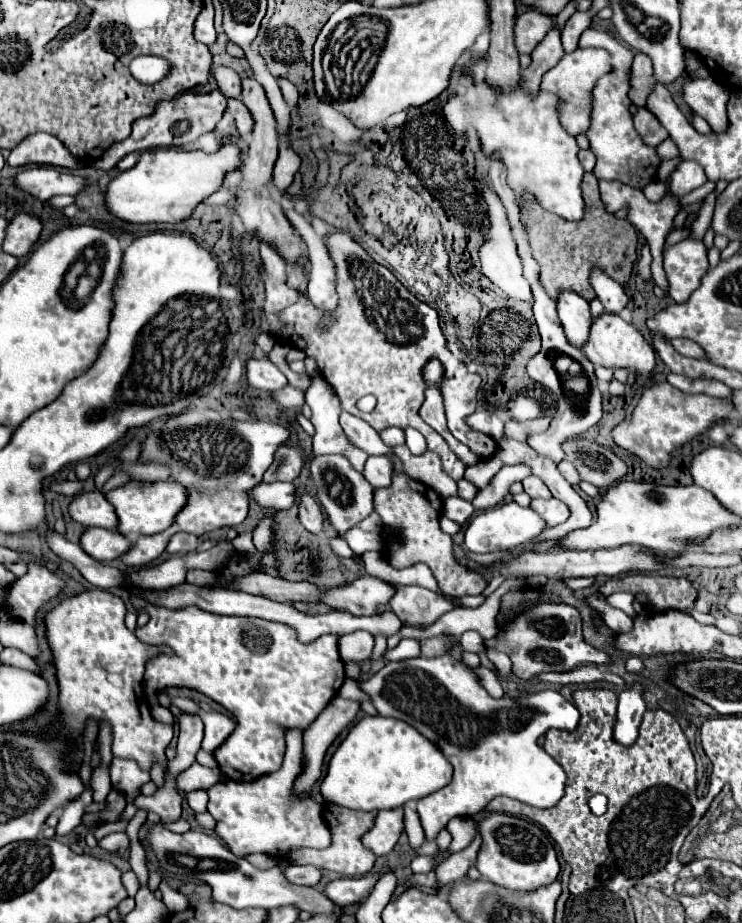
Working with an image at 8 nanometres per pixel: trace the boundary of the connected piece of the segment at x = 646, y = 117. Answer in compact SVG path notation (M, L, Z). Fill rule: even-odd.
M637 107L635 115L633 115L633 125L635 125L637 133L643 137L643 141L651 147L657 147L659 143L663 143L669 137L665 127L661 127L659 119L655 115L651 115L651 111L647 107Z

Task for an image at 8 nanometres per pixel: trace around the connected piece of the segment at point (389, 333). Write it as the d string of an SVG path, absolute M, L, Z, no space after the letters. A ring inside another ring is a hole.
M331 233L325 243L337 271L339 305L335 323L329 323L329 327L321 327L321 311L317 311L317 307L313 307L313 303L305 299L307 273L301 265L297 265L293 271L287 273L287 285L299 293L299 301L279 313L283 327L273 333L277 335L275 339L279 343L305 351L307 357L315 359L319 373L335 389L337 397L341 399L341 407L347 413L365 419L375 431L383 431L387 427L417 429L425 437L427 449L441 455L443 469L447 471L447 475L451 475L455 481L463 479L467 465L457 459L457 455L449 451L445 439L437 435L437 431L433 431L419 417L419 407L425 401L425 383L421 377L421 367L431 357L441 359L441 363L445 365L445 379L441 391L449 431L455 435L455 439L469 445L469 449L477 457L489 459L497 451L495 439L471 429L465 423L465 417L469 417L477 409L477 391L481 387L481 377L471 375L467 367L459 359L455 359L453 353L447 349L447 339L439 327L437 311L427 303L419 301L413 293L409 293L409 289L405 289L403 283L399 283L387 267L373 261L367 251L351 239L349 233ZM363 395L377 397L377 405L371 413L361 413L357 409L357 401Z

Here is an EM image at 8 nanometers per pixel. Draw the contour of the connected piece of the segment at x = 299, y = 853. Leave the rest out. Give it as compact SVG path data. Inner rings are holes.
M325 805L325 821L329 823L331 835L333 835L331 845L319 851L315 851L315 849L293 849L293 853L289 855L291 863L315 865L319 869L337 871L337 873L351 875L351 877L361 877L361 875L369 873L373 863L375 863L375 855L361 845L361 835L373 825L373 817L375 817L375 813L349 811L349 809L343 809L337 805Z

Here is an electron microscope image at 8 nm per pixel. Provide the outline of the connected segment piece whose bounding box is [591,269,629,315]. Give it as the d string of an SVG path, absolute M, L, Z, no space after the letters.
M593 269L591 275L591 285L599 297L599 301L605 307L605 313L615 313L619 315L625 305L627 305L627 295L619 283L615 283L611 277L607 277L601 269Z

